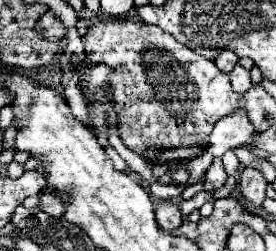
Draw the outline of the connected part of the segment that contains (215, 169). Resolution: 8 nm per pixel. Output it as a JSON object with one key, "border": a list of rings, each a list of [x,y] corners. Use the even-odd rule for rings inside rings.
{"border":[[[217,157],[217,159],[213,159],[213,163],[211,163],[209,171],[205,173],[205,177],[207,177],[207,183],[209,183],[209,185],[205,185],[205,189],[207,189],[207,191],[217,189],[217,187],[221,187],[221,185],[225,183],[227,173],[225,173],[225,167],[223,167],[223,163],[221,163],[221,159],[219,159],[219,157]]]}

